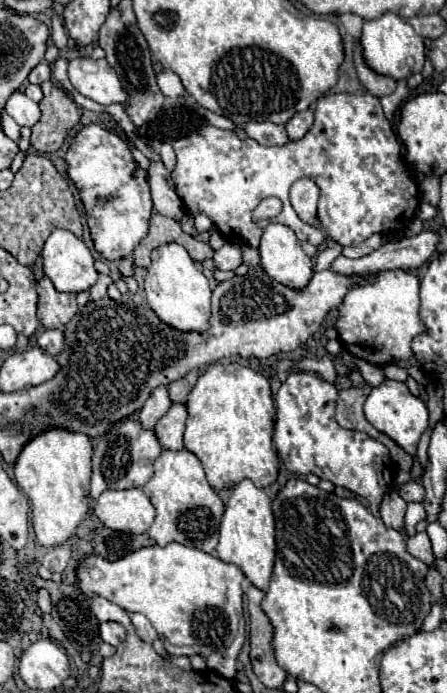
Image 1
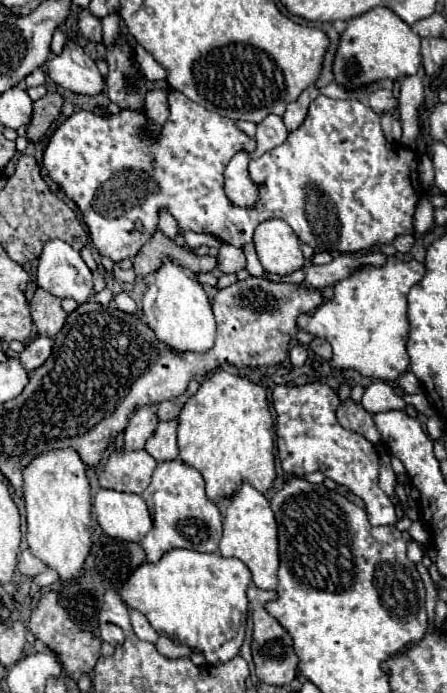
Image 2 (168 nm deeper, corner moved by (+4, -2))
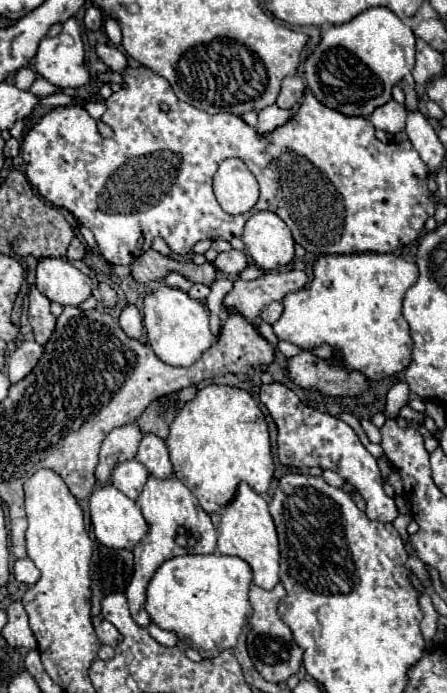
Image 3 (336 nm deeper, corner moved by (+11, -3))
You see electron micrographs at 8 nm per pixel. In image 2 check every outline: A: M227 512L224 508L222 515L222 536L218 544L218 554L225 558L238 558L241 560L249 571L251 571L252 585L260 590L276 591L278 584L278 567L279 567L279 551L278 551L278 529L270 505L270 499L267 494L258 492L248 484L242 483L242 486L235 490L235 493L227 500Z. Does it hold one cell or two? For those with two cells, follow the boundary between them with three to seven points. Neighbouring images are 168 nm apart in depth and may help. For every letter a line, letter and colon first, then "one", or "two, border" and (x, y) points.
A: one

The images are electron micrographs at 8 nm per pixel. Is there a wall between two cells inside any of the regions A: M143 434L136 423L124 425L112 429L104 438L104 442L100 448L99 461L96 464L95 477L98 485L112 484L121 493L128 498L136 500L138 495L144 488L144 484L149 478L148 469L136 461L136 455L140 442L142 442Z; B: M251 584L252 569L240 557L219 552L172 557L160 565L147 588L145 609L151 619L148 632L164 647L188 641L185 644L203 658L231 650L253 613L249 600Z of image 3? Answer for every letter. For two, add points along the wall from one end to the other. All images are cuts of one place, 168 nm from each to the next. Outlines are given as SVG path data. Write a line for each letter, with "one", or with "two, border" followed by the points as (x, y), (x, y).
A: two, border (135, 458), (124, 460), (111, 472), (111, 483)
B: two, border (151, 622), (171, 630), (180, 642)

